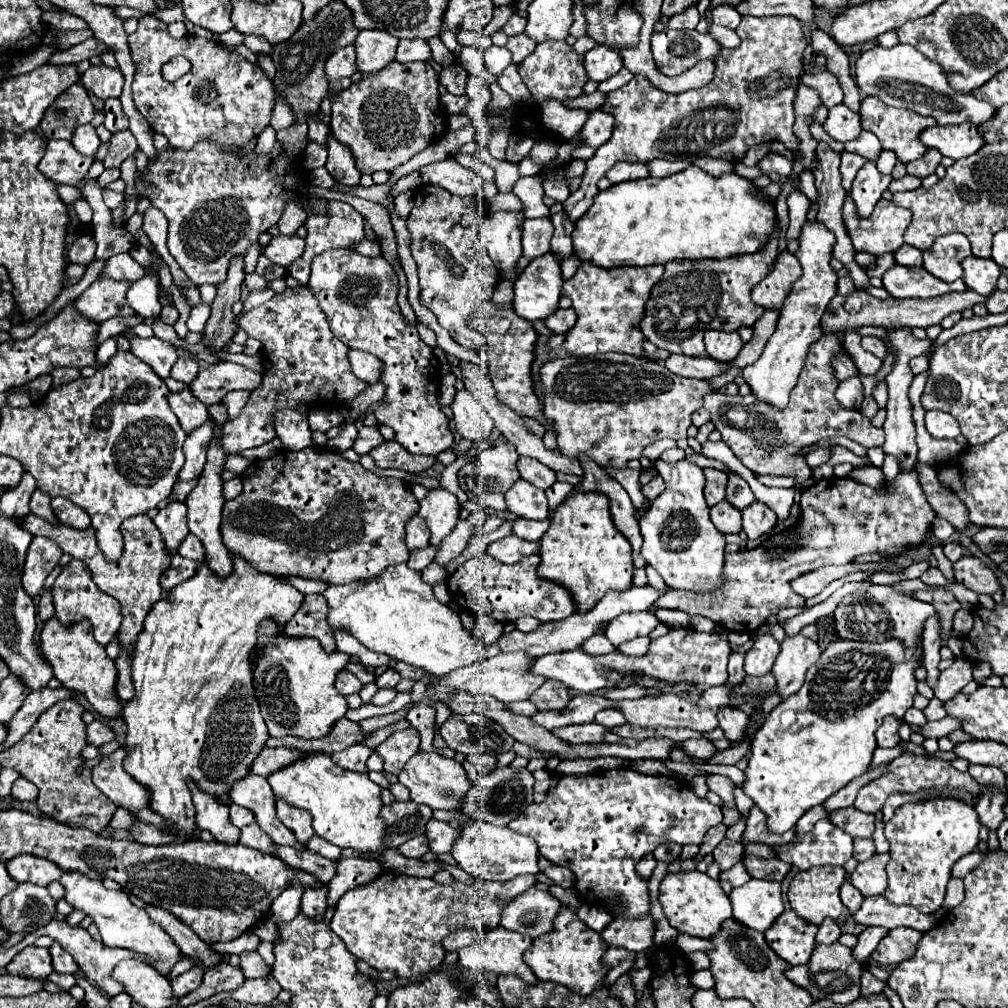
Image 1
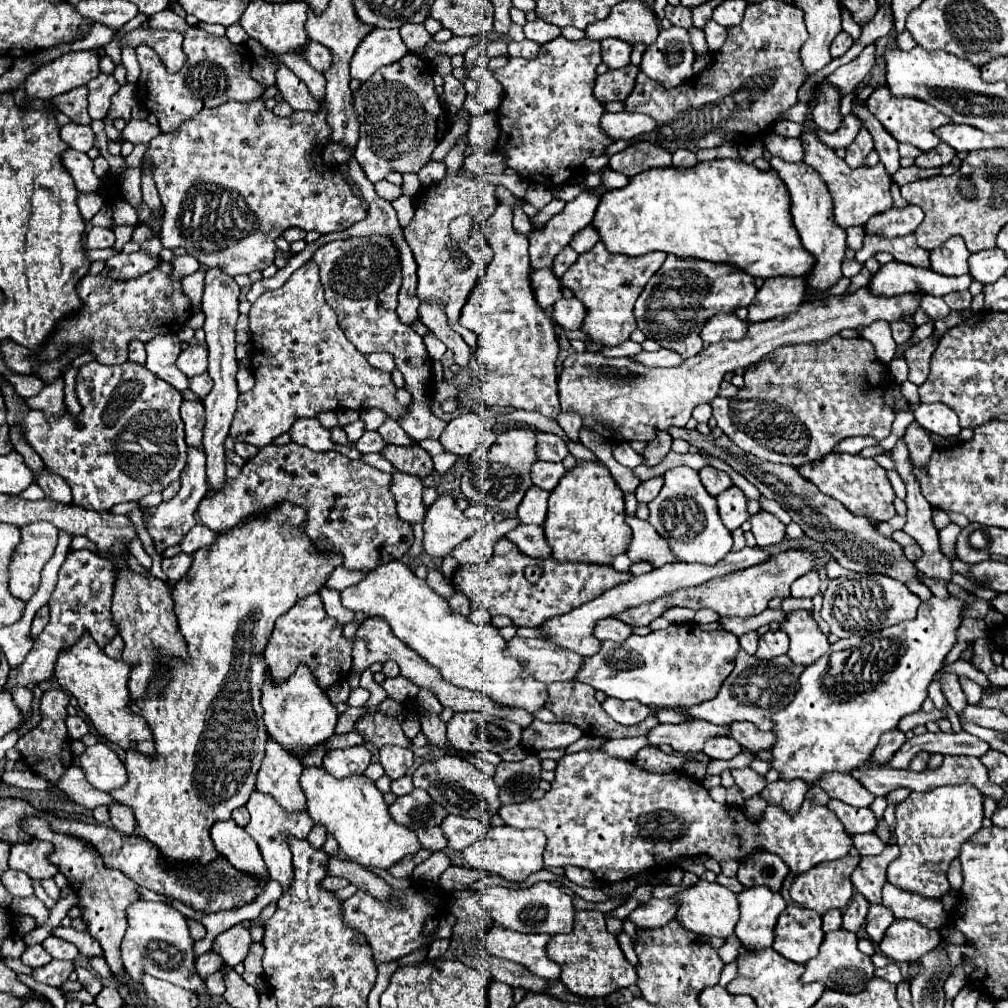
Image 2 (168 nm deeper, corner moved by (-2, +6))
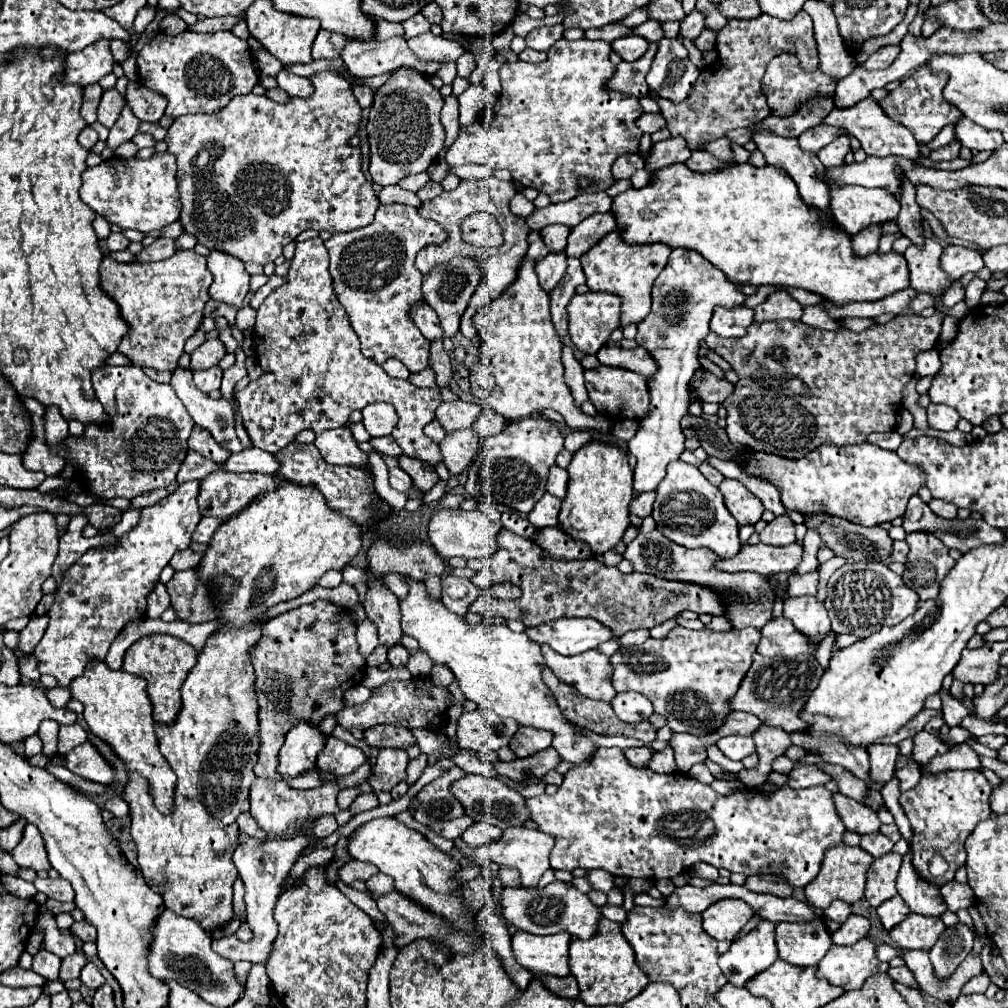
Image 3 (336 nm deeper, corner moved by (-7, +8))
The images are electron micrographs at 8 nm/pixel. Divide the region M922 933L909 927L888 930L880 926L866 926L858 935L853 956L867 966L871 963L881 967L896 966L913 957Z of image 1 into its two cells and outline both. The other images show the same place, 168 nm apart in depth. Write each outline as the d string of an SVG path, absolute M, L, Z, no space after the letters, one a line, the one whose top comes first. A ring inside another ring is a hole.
M866 926L866 929L858 935L858 943L854 946L853 956L862 963L862 966L867 966L870 963L871 955L881 939L889 933L889 930L880 926Z
M909 927L889 930L873 951L870 961L881 967L896 966L913 957L922 933Z

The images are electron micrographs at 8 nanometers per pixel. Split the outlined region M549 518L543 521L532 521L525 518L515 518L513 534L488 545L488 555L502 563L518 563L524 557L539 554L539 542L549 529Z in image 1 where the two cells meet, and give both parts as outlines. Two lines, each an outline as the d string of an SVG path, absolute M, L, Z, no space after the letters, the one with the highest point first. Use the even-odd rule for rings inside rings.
M515 518L513 521L513 535L526 539L527 541L534 541L538 543L543 537L543 534L549 529L550 521L549 518L543 521L532 521L525 518Z
M513 534L489 544L487 548L488 555L506 564L518 563L524 557L539 554L540 551L539 542L527 541Z

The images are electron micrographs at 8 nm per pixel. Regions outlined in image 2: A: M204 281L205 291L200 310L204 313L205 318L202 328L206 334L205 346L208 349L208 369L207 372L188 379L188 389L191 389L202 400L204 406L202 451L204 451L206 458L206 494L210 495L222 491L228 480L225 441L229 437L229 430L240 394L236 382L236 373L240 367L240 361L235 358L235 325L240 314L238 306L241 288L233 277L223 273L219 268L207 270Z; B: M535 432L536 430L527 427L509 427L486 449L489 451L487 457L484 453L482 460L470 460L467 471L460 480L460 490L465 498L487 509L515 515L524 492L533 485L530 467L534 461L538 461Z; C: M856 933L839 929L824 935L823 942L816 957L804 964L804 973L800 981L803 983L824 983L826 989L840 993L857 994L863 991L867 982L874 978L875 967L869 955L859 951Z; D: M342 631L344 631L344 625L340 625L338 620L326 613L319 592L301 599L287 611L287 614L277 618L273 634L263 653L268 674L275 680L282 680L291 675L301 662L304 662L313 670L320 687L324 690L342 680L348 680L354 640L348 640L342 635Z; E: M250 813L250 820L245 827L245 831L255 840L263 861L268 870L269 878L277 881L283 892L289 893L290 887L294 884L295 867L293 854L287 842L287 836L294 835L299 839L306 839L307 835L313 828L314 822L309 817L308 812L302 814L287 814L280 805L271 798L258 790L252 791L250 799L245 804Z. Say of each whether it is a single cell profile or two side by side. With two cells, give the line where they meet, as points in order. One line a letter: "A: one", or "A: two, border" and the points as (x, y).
A: two, border (208, 371), (213, 384), (201, 399)
B: one
C: one
D: one
E: one

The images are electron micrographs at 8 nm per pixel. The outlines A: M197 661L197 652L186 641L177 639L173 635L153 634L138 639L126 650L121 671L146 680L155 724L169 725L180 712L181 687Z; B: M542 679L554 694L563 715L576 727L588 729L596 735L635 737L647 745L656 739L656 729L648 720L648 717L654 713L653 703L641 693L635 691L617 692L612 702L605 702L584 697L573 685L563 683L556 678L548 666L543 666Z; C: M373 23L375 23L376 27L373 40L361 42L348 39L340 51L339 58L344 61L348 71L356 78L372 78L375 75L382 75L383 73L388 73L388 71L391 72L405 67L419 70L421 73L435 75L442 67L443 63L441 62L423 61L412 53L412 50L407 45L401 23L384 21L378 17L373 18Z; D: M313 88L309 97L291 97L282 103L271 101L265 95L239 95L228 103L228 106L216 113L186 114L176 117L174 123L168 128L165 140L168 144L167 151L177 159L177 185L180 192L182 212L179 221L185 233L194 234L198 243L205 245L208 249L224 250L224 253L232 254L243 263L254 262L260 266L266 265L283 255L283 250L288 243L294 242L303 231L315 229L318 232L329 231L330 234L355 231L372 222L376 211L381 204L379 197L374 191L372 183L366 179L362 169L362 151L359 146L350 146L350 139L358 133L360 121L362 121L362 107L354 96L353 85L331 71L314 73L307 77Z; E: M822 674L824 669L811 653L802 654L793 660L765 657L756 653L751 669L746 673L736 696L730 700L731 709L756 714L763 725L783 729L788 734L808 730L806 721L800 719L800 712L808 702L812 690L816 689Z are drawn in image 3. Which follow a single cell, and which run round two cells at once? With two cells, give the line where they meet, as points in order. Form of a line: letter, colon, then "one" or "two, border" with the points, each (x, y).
A: one
B: two, border (611, 702), (613, 712), (621, 720), (630, 723), (647, 720)
C: two, border (404, 37), (397, 35), (381, 40), (373, 40)
D: one
E: one

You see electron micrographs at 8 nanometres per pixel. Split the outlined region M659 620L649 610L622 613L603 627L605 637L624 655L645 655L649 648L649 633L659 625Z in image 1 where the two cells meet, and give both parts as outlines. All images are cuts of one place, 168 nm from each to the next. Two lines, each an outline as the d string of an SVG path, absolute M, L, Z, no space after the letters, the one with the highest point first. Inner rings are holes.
M649 610L641 612L622 613L603 627L605 637L610 643L619 645L637 637L649 636L649 633L659 625L659 620Z
M642 636L631 641L619 645L619 651L624 653L624 655L630 655L633 657L645 655L645 652L648 650L650 644L650 637Z

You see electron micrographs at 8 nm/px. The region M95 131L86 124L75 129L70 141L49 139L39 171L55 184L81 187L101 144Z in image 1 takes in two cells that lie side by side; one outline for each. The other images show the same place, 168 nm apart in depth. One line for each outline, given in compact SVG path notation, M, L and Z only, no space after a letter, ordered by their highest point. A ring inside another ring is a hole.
M91 124L81 125L75 129L70 139L71 145L85 156L94 156L97 154L101 140L95 132L96 129Z
M49 139L38 169L55 184L81 187L93 162L94 156L78 153L70 141Z

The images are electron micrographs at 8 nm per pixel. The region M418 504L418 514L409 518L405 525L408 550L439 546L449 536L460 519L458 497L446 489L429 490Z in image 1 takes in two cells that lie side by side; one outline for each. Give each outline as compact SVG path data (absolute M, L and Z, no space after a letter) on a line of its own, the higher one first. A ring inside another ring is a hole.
M442 488L429 490L424 498L418 504L418 515L430 531L431 546L439 546L453 532L460 519L461 503L457 496Z
M415 514L409 518L409 521L407 521L405 525L405 532L408 550L414 551L414 549L423 549L430 545L430 531L420 515Z

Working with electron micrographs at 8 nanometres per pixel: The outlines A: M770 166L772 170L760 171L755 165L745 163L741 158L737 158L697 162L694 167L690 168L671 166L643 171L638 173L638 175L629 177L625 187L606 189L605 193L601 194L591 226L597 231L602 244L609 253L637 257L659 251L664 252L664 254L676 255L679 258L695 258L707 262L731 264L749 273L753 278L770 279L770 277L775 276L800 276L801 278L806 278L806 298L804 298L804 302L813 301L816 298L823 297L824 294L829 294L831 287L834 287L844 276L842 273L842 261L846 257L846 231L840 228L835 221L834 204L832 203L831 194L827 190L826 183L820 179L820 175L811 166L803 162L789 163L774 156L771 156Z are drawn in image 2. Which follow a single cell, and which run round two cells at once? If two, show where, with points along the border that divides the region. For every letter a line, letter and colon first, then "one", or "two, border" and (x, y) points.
A: two, border (772, 170), (786, 187), (790, 200), (791, 221), (802, 246), (813, 259), (806, 277)

